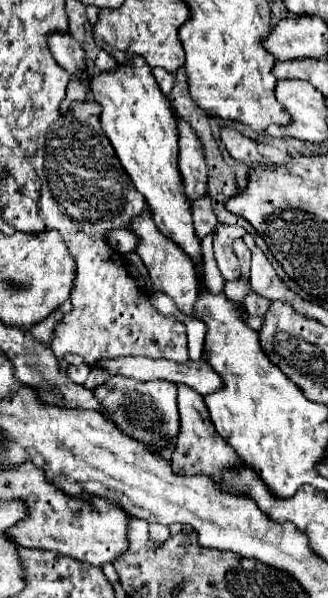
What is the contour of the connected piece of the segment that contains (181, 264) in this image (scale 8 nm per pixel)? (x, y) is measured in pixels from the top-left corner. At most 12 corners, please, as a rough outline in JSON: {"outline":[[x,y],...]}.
{"outline":[[148,209],[130,229],[152,289],[194,315],[192,259],[164,237]]}

